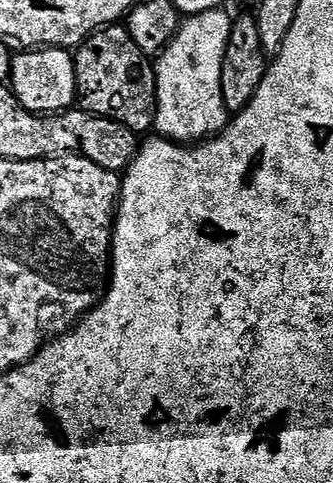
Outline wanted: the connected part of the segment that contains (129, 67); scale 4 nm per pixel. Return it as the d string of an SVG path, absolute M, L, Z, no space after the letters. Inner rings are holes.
M114 23L104 26L95 33L90 33L86 41L76 46L75 79L77 80L77 101L86 113L97 117L106 117L112 121L123 123L132 133L144 135L152 130L156 123L157 107L157 71L154 62L145 56L145 52L131 39L128 28L124 24Z

